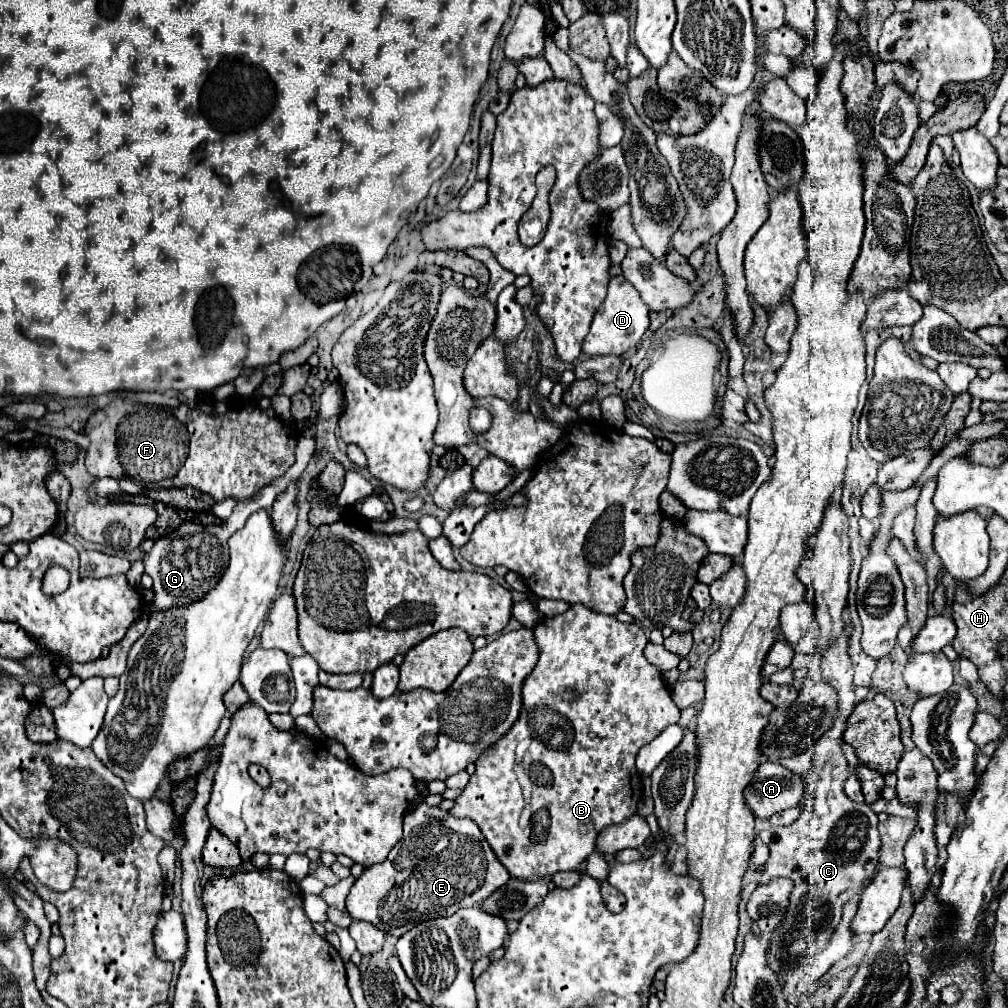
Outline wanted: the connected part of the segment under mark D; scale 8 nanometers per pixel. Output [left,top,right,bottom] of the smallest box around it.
[583,276,649,356]

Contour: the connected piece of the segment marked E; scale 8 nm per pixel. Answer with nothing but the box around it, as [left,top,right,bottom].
[347,802,509,938]

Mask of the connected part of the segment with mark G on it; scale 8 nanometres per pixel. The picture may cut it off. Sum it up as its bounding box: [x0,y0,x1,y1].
[145,438,315,612]

